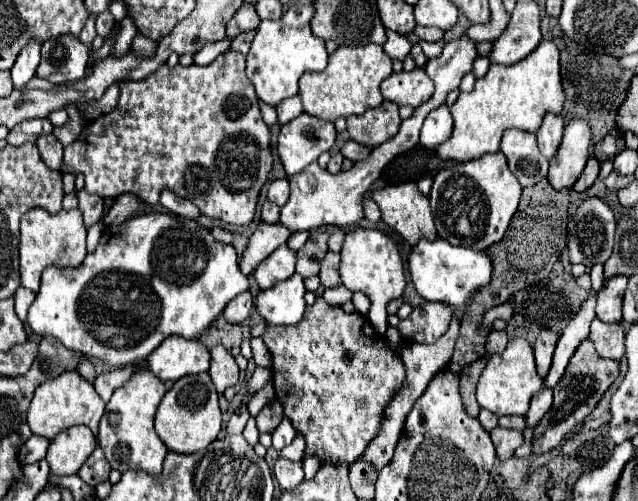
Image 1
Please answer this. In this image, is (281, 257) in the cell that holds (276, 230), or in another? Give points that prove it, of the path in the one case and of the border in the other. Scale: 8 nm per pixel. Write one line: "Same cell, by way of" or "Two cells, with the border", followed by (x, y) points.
Two cells, with the border (253, 274), (258, 264), (261, 264), (268, 258), (276, 248), (286, 243)

